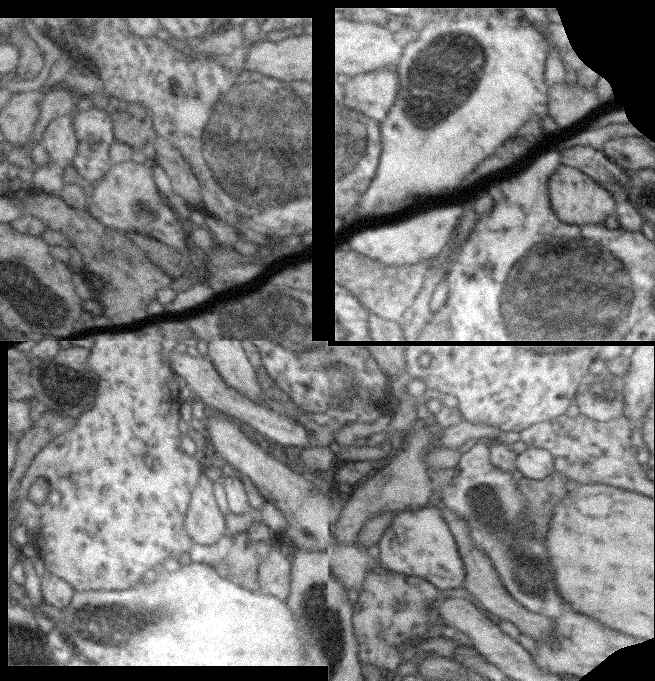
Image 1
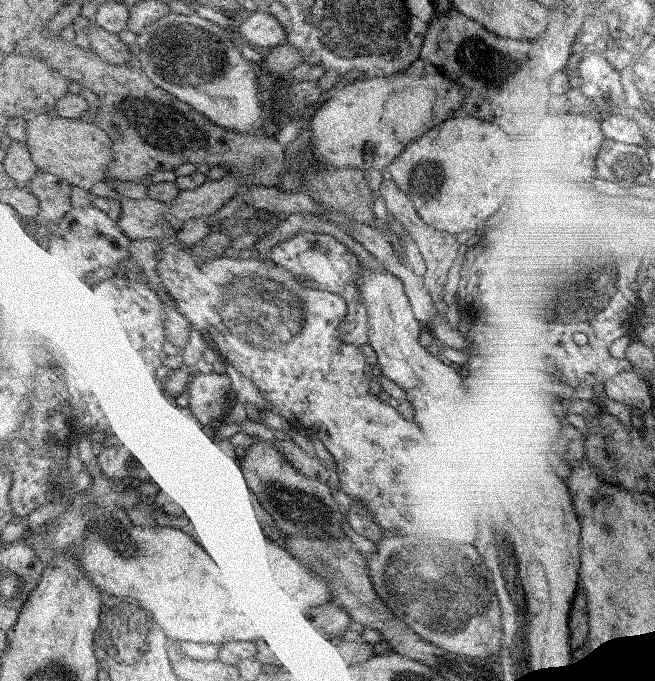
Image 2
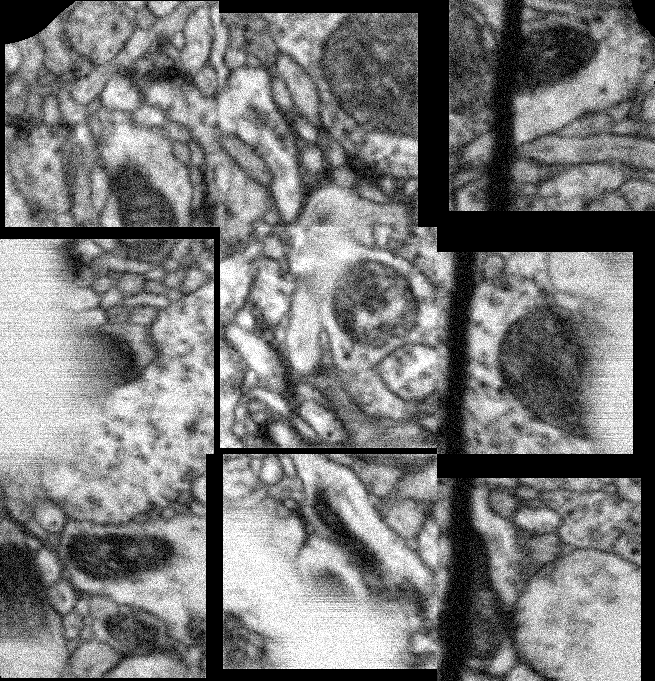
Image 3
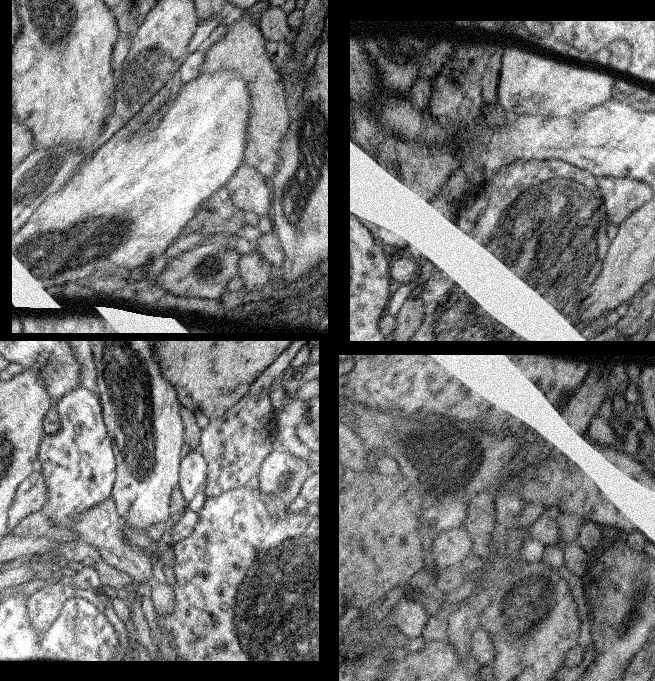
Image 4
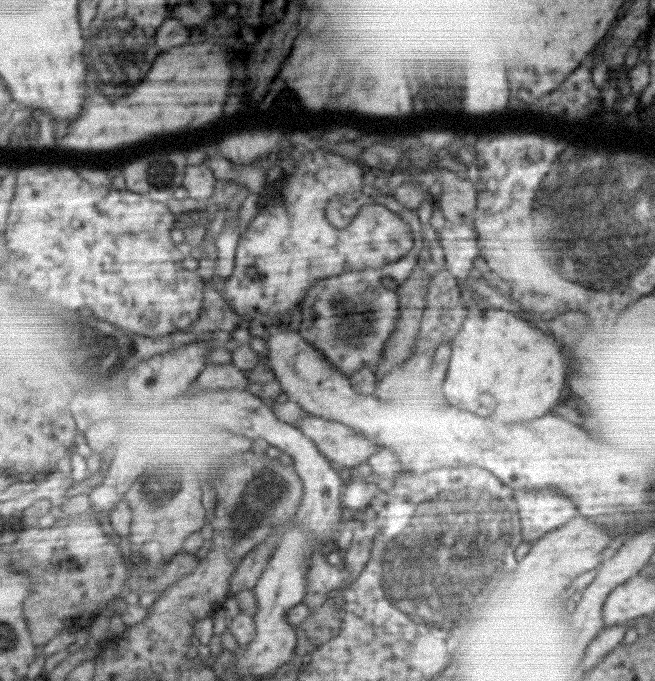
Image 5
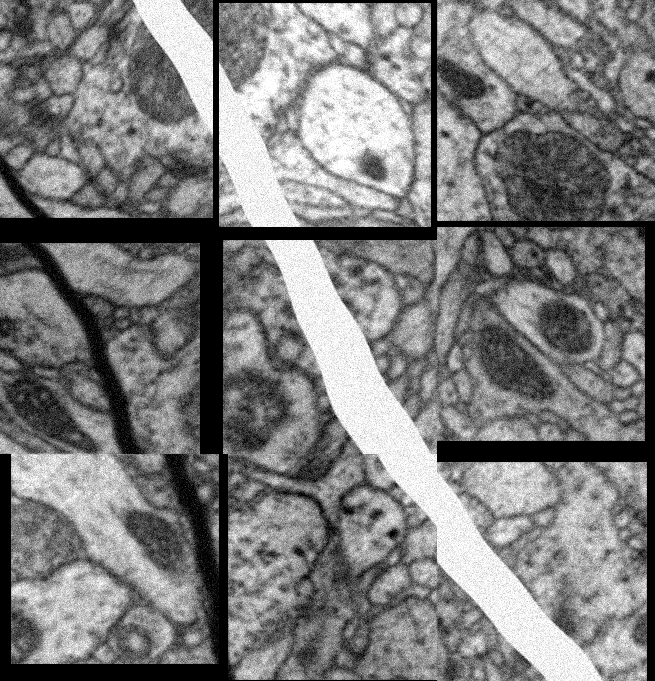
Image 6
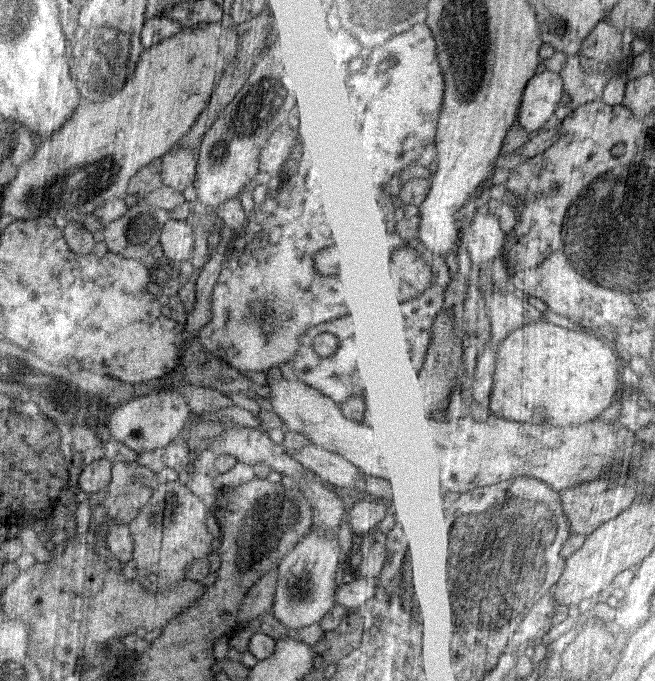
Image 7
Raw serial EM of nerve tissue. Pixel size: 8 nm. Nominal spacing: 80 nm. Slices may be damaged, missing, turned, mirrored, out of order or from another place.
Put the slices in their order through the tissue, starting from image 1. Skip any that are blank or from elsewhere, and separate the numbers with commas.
1, 3, 4, 5, 7, 6, 2

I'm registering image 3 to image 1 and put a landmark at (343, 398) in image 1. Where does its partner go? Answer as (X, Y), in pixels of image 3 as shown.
(412, 384)

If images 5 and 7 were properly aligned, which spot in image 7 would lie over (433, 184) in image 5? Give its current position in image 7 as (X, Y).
(457, 218)

